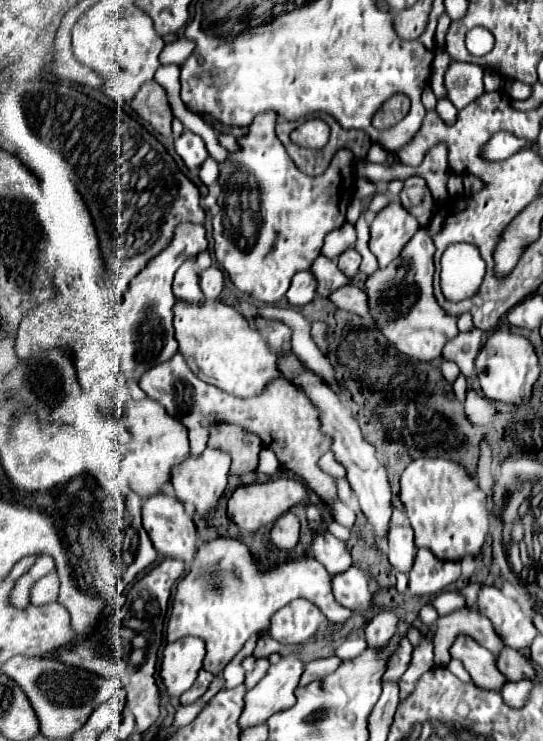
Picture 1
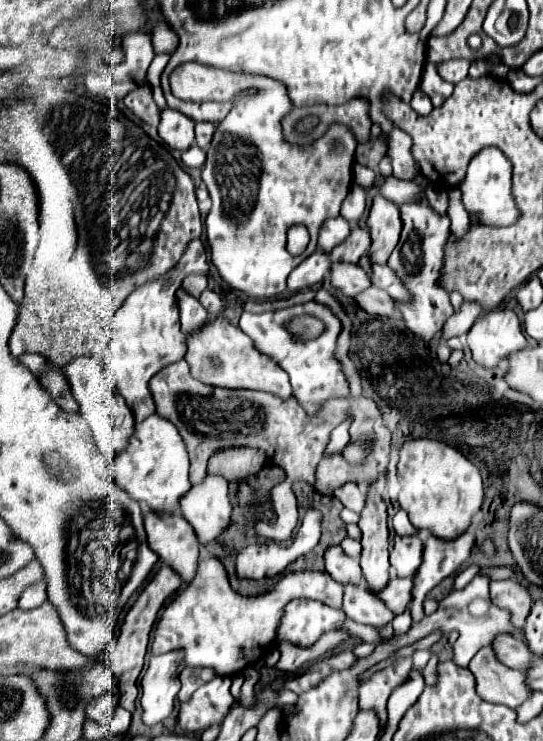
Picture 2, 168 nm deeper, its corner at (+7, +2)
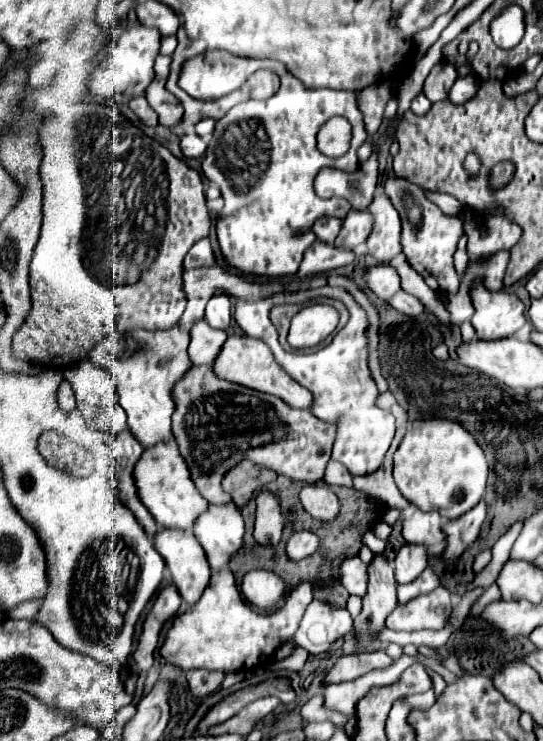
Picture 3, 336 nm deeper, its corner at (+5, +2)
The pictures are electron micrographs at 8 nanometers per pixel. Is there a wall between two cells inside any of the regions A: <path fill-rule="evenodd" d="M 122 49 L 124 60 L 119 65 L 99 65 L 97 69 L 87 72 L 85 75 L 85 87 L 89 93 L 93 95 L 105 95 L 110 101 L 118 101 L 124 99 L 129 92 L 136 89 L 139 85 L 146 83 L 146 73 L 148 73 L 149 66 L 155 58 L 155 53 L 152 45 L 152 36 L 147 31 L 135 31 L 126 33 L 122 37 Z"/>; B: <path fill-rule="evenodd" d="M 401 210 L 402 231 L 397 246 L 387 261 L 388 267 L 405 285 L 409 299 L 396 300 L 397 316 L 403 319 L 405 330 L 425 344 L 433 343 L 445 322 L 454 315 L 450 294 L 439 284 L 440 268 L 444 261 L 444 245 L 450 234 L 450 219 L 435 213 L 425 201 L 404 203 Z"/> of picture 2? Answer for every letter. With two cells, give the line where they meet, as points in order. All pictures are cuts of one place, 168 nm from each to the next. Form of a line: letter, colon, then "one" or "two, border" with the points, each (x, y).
A: one
B: one

